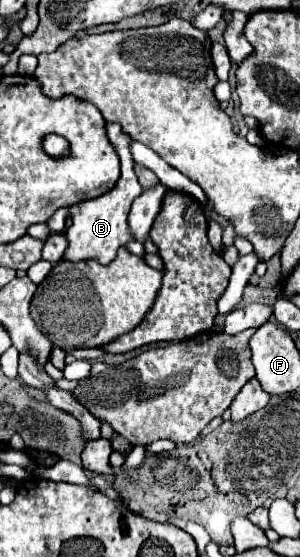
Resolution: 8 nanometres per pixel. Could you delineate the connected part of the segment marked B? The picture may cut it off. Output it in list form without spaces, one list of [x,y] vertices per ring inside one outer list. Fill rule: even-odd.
[[[111,122],[105,124],[105,130],[107,130],[107,136],[115,144],[115,150],[121,158],[121,178],[113,190],[109,190],[107,194],[97,196],[93,200],[81,202],[73,210],[73,224],[65,230],[65,236],[69,240],[69,248],[65,250],[63,260],[67,260],[67,262],[81,262],[81,260],[95,258],[99,264],[105,266],[115,258],[115,254],[121,246],[125,246],[127,242],[133,240],[133,234],[129,232],[129,224],[127,224],[127,214],[129,214],[131,202],[143,192],[143,188],[139,186],[137,176],[133,172],[133,158],[129,152],[131,138],[121,130],[121,126],[111,124]]]

